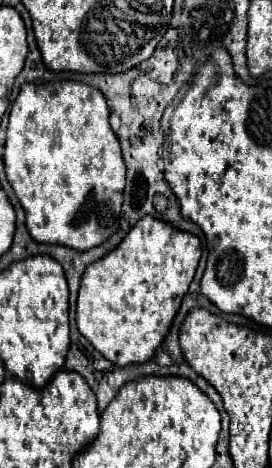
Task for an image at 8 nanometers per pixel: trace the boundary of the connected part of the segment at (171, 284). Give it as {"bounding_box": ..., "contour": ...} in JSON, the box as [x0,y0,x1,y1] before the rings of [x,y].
{"bounding_box":[77,217,201,367],"contour":[[[143,217],[117,249],[85,269],[77,299],[81,335],[117,367],[149,361],[171,329],[199,259],[201,243],[195,235]]]}

